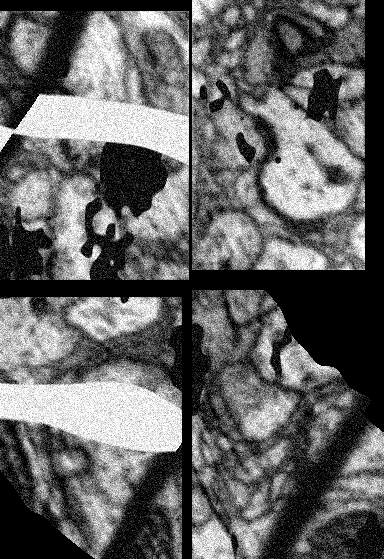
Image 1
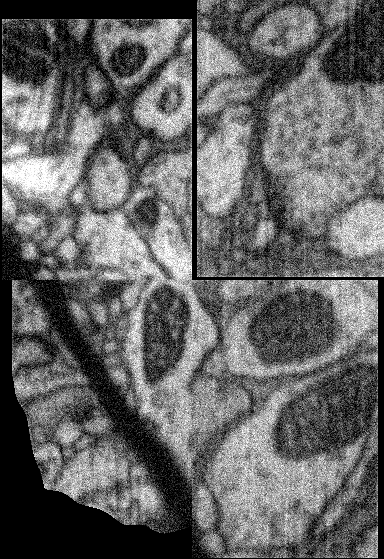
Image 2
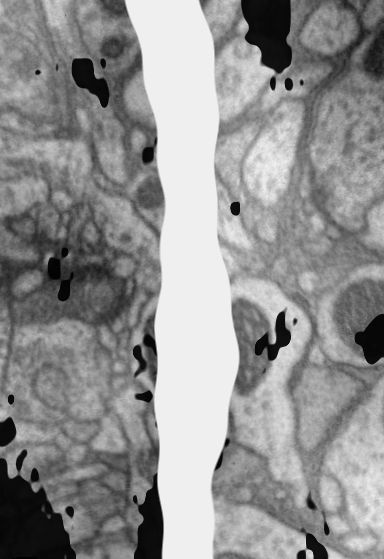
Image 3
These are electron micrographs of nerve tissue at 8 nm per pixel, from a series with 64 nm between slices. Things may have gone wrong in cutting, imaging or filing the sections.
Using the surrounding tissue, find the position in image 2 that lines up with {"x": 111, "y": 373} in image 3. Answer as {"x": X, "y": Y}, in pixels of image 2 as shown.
{"x": 104, "y": 352}

